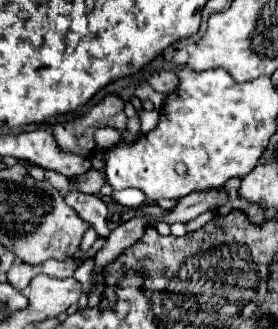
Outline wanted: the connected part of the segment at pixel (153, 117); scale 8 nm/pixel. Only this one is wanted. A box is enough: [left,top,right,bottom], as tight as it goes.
[139,110,159,132]

